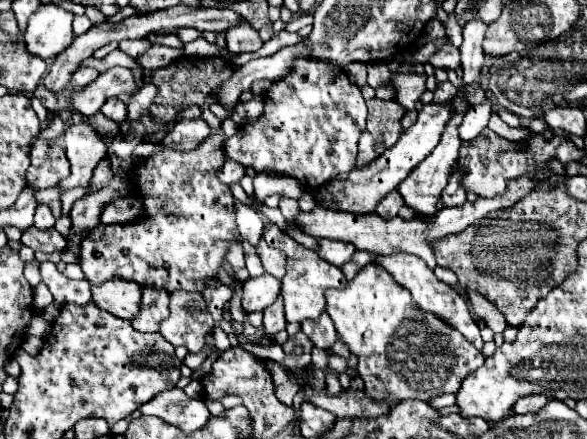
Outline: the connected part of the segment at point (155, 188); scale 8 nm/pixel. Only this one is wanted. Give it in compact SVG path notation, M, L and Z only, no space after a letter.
M219 128L215 134L209 134L207 140L203 140L189 152L163 146L157 154L135 164L135 168L129 172L129 186L139 194L143 216L137 222L105 226L99 234L91 232L83 238L79 248L79 264L89 284L99 286L113 278L125 278L141 282L141 286L155 290L203 292L207 280L217 278L217 270L223 266L223 262L227 262L233 272L245 268L245 250L241 246L241 240L235 238L235 198L231 194L231 188L217 178L217 172L227 160L221 142L223 128Z

